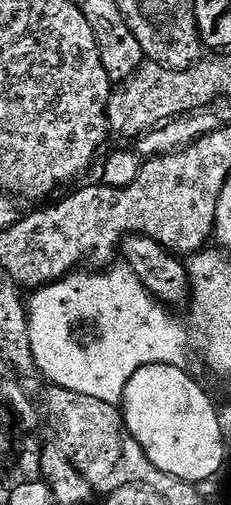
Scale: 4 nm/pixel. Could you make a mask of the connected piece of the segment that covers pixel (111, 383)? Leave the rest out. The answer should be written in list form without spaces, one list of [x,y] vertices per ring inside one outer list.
[[[115,263],[110,267],[104,268],[102,271],[76,271],[68,273],[62,277],[60,281],[55,281],[51,285],[45,285],[42,289],[34,290],[30,294],[29,300],[26,302],[27,307],[27,323],[29,329],[29,343],[33,343],[33,355],[35,356],[35,366],[40,374],[51,380],[52,386],[60,389],[68,389],[74,393],[81,395],[93,395],[93,399],[101,399],[110,405],[119,405],[123,399],[123,392],[129,383],[129,379],[133,379],[133,375],[137,375],[137,371],[141,367],[149,367],[150,365],[177,365],[186,366],[187,348],[191,345],[191,333],[178,321],[175,317],[170,317],[168,306],[159,304],[151,292],[141,283],[141,279],[137,279],[137,275],[126,263]]]

